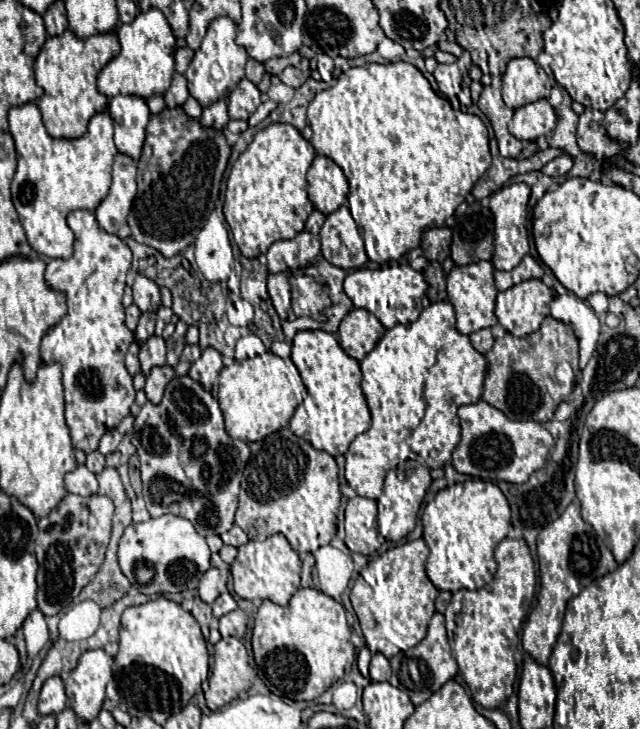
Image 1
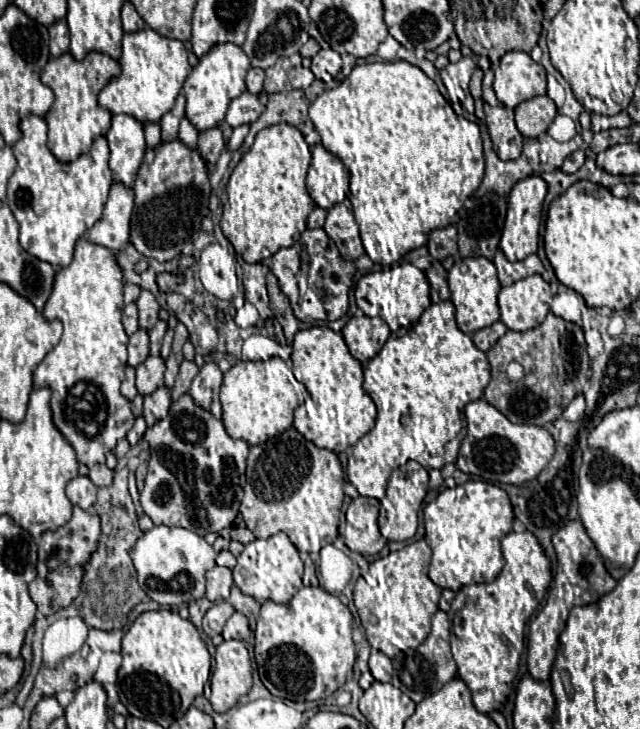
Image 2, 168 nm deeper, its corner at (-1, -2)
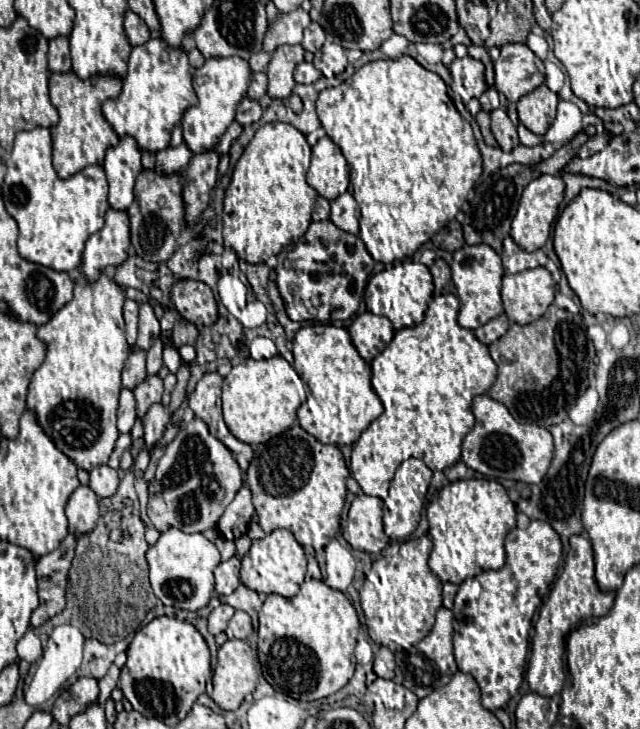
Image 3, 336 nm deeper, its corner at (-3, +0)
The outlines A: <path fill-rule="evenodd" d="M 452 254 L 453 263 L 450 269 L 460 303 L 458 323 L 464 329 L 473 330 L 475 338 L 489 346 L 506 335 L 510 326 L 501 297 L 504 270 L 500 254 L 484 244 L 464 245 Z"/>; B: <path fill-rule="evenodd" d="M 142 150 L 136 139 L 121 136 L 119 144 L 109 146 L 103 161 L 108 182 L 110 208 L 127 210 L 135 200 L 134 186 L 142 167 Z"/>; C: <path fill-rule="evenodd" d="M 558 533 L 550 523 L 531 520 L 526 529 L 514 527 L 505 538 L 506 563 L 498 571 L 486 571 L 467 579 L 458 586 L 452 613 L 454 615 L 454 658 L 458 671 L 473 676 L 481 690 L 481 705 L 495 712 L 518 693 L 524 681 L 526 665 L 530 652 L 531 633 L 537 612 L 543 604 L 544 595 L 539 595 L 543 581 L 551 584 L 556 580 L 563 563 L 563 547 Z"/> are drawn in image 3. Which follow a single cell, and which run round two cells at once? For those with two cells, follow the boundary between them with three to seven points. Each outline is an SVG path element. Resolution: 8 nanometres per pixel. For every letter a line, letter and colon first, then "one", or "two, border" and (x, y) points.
A: two, border (503, 314), (501, 313), (491, 318), (473, 330)
B: one
C: one

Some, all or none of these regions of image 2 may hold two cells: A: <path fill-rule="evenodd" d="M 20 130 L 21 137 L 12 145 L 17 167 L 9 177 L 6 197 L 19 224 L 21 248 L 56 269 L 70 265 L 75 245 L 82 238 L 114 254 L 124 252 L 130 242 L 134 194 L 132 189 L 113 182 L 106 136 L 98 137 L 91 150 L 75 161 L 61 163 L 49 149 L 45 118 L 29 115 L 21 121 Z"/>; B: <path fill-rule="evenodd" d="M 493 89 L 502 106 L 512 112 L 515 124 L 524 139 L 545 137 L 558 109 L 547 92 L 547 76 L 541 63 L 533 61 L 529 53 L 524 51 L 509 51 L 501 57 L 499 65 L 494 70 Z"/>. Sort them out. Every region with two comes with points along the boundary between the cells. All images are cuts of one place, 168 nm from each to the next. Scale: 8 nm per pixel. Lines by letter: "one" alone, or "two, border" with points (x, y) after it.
A: two, border (114, 183), (110, 187), (104, 202), (101, 217), (86, 233), (86, 237)
B: two, border (545, 94), (523, 100), (512, 112)

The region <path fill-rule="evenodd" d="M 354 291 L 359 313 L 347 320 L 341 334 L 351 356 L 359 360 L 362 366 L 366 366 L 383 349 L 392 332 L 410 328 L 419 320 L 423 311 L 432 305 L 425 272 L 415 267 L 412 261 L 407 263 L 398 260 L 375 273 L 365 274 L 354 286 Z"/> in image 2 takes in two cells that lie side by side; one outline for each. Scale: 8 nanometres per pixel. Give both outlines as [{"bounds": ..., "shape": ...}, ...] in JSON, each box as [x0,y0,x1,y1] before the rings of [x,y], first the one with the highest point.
[{"bounds":[354,260,432,332],"shape":[[[398,260],[375,273],[365,274],[354,286],[354,291],[359,313],[365,314],[366,317],[383,319],[392,332],[410,328],[419,320],[423,311],[432,305],[429,281],[425,272],[415,267],[412,261],[407,263]]]},{"bounds":[341,313,391,366],"shape":[[[362,313],[347,320],[341,332],[351,356],[359,360],[362,366],[366,366],[383,349],[391,333],[383,319],[366,317]]]}]

